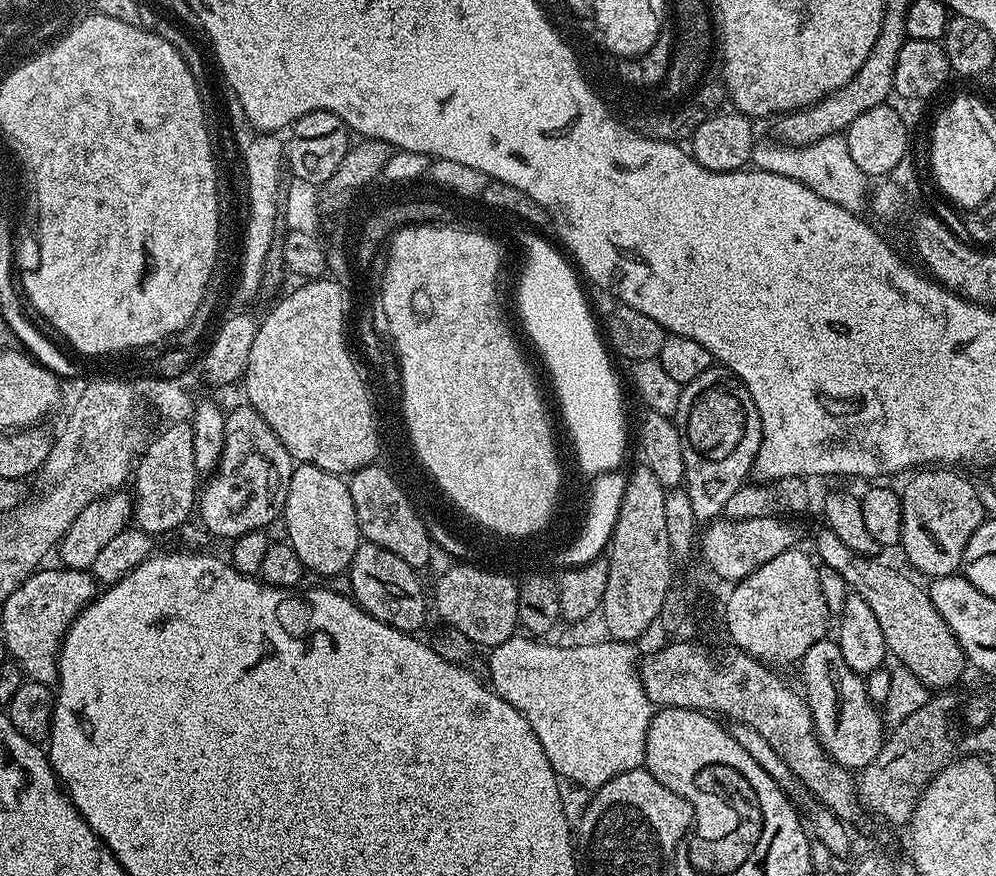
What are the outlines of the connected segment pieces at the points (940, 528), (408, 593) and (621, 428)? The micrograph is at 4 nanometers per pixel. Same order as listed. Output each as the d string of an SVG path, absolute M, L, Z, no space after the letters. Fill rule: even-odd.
M928 470L924 480L912 480L902 488L902 534L900 544L904 556L927 578L950 576L961 571L964 563L964 547L972 537L978 523L972 500L964 496L968 488L960 476L951 476L951 471Z
M367 542L360 543L346 573L348 584L352 587L350 595L360 607L374 618L409 634L418 633L424 624L420 617L424 612L424 588L416 576L419 576L417 569L402 562L398 554L390 554L390 550L382 550L382 546Z
M523 223L515 224L514 236L526 248L524 264L519 269L524 276L520 301L514 306L550 374L574 454L589 476L617 471L628 444L622 386L582 290L581 277L571 261L544 237L524 230Z

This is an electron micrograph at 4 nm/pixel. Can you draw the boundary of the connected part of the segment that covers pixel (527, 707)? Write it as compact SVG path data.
M517 634L500 643L489 653L487 679L492 691L514 706L530 723L556 774L565 781L568 779L587 790L595 790L610 778L641 767L654 705L641 684L636 646L611 638L572 646L544 642Z

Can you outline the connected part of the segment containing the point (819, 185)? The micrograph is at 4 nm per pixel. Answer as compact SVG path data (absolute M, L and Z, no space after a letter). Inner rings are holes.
M843 135L824 137L813 144L800 147L789 147L780 142L773 143L753 143L750 161L753 169L794 178L794 182L802 182L806 186L810 186L810 190L814 190L814 194L822 194L822 198L826 198L846 210L857 214L865 211L863 208L866 208L866 201L870 196L870 180L862 170L858 170L854 157L850 154L847 139Z

